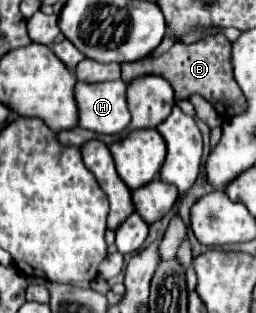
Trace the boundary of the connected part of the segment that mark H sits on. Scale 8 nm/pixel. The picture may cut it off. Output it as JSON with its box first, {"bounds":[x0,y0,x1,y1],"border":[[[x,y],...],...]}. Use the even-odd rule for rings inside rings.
{"bounds":[74,79,130,133],"border":[[[122,79],[108,83],[76,83],[74,97],[78,105],[78,125],[94,133],[120,133],[130,123],[126,105],[126,83]]]}

